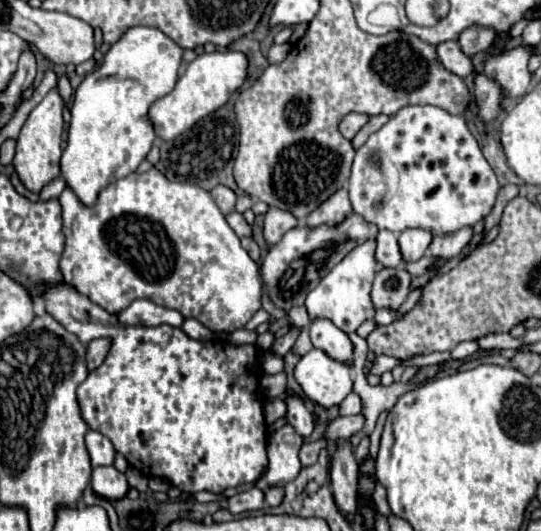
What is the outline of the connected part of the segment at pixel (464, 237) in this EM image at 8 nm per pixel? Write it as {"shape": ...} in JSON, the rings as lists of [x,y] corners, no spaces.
{"shape":[[[461,227],[459,231],[455,231],[455,235],[435,235],[429,251],[433,257],[455,257],[461,253],[461,249],[471,241],[473,237],[473,227]]]}

